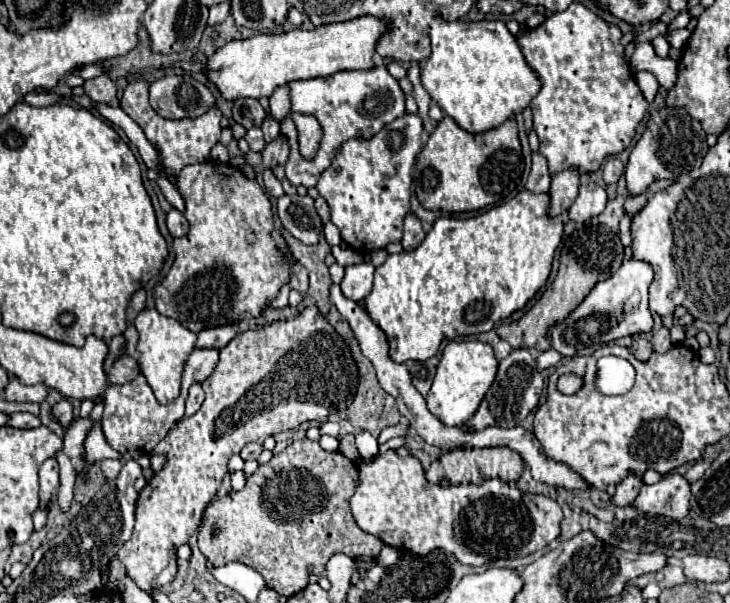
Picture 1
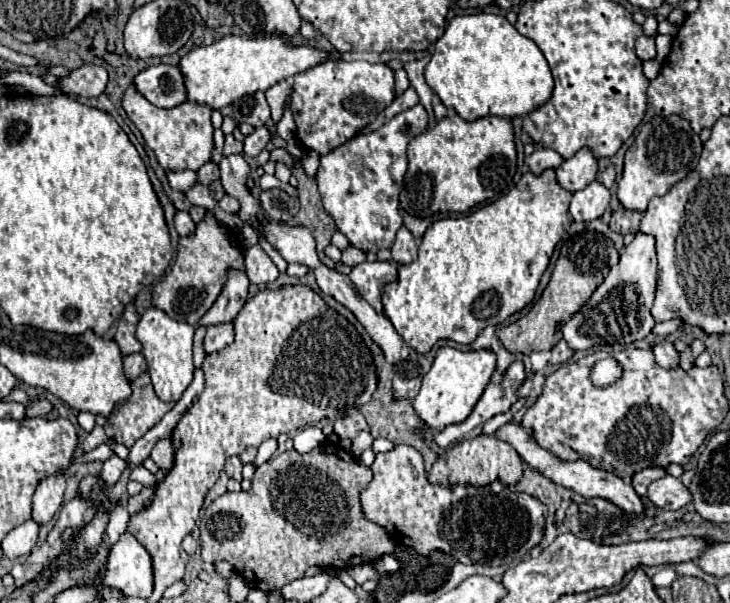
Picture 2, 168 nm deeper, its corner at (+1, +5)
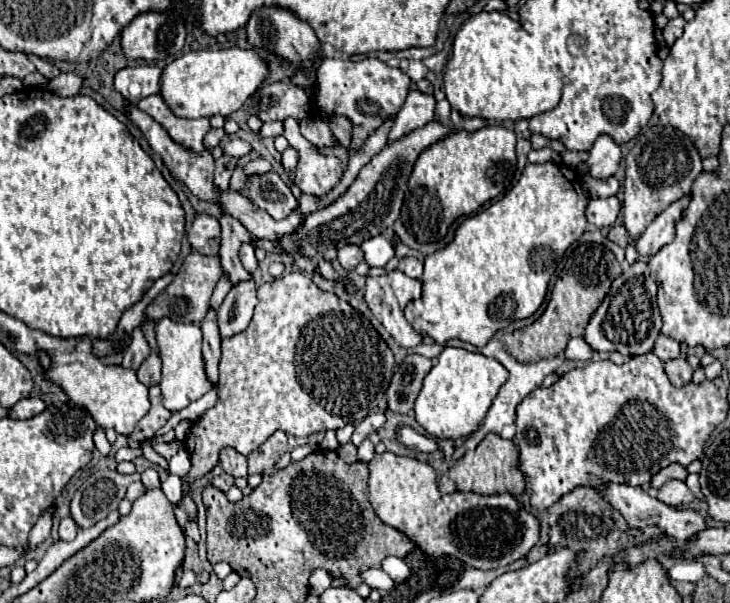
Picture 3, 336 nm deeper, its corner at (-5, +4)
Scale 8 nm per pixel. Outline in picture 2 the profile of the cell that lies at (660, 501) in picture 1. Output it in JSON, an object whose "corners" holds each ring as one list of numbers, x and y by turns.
{"corners":[[665,476,661,480,655,480,649,484,647,498,665,510,679,510,687,502,691,502,691,492,681,484,675,476]]}

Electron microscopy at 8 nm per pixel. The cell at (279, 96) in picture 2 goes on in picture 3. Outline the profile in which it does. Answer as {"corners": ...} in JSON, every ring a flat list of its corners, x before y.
{"corners":[[291,117,283,121,283,135,291,147,299,151,299,163,295,173,295,185,309,195,323,197,327,195,343,175,341,163,335,155,321,155,315,145,311,145,301,133,299,123]]}

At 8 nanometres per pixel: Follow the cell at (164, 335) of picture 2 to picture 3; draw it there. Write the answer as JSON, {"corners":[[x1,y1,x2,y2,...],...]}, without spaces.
{"corners":[[163,317,155,325,155,337,159,345,159,357,163,361,163,371,161,371,161,381,159,381,159,387,163,393,163,405,171,413,175,413,175,411,185,409,189,403,197,401,211,389,205,377,203,355,201,355,203,333,201,333,201,327,195,323,175,323]]}

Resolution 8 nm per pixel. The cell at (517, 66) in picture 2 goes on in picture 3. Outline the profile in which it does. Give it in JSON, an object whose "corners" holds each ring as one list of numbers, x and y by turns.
{"corners":[[483,11,463,21,453,39,443,81,453,109,465,117,481,117,491,123,531,119,551,111,559,105,563,89,561,71,549,53,517,21,501,11]]}

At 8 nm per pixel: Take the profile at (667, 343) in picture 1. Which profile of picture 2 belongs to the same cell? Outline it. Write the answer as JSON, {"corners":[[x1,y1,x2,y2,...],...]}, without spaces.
{"corners":[[661,340,653,346,653,354,655,354,655,360,661,368,669,370,669,368,677,368,679,366,679,352,675,350,673,342,671,340]]}

